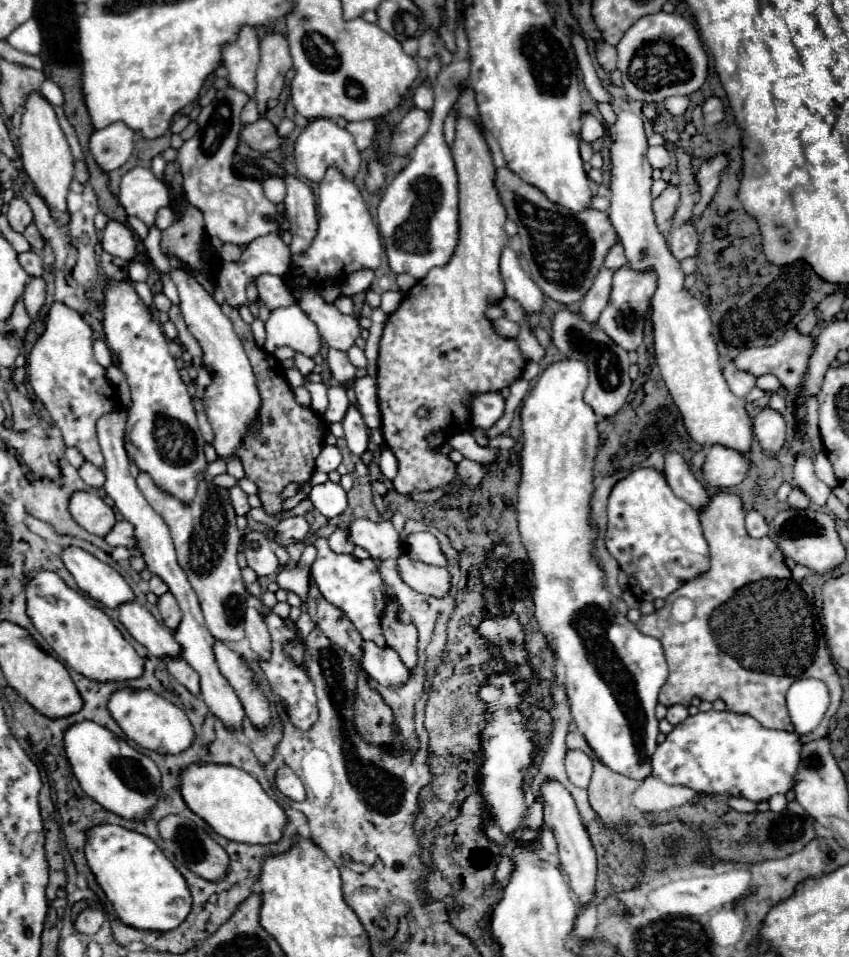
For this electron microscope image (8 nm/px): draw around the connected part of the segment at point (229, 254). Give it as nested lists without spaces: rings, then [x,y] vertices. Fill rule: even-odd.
[[[224,244],[222,246],[222,260],[226,260],[226,262],[238,262],[240,256],[242,256],[242,250],[238,246],[234,246],[234,244]]]

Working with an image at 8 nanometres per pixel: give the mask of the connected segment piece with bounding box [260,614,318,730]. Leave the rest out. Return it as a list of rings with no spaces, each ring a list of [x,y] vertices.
[[[268,614],[266,616],[266,626],[270,630],[270,636],[272,636],[272,656],[264,662],[260,662],[270,686],[272,686],[272,692],[276,696],[280,696],[282,704],[286,706],[286,712],[292,720],[292,724],[296,724],[296,728],[300,730],[308,730],[314,722],[316,722],[316,716],[318,716],[318,710],[316,710],[316,696],[314,696],[314,688],[312,688],[312,682],[308,680],[306,676],[306,668],[304,666],[294,666],[290,660],[286,660],[284,656],[284,644],[288,640],[294,640],[298,638],[286,624],[280,616],[276,614]]]

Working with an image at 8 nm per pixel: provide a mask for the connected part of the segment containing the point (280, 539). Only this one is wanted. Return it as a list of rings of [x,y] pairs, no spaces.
[[[290,516],[290,518],[282,520],[282,522],[278,522],[278,526],[274,528],[276,544],[286,548],[286,546],[290,546],[294,542],[300,542],[308,534],[308,530],[310,530],[310,526],[302,516]]]

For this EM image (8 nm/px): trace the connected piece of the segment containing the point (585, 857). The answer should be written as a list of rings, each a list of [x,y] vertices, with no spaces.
[[[544,780],[540,784],[538,800],[544,804],[544,824],[554,832],[556,842],[558,842],[558,856],[560,856],[562,872],[566,874],[576,900],[580,904],[588,904],[594,896],[594,884],[596,884],[596,852],[580,820],[576,802],[572,794],[558,780]]]

